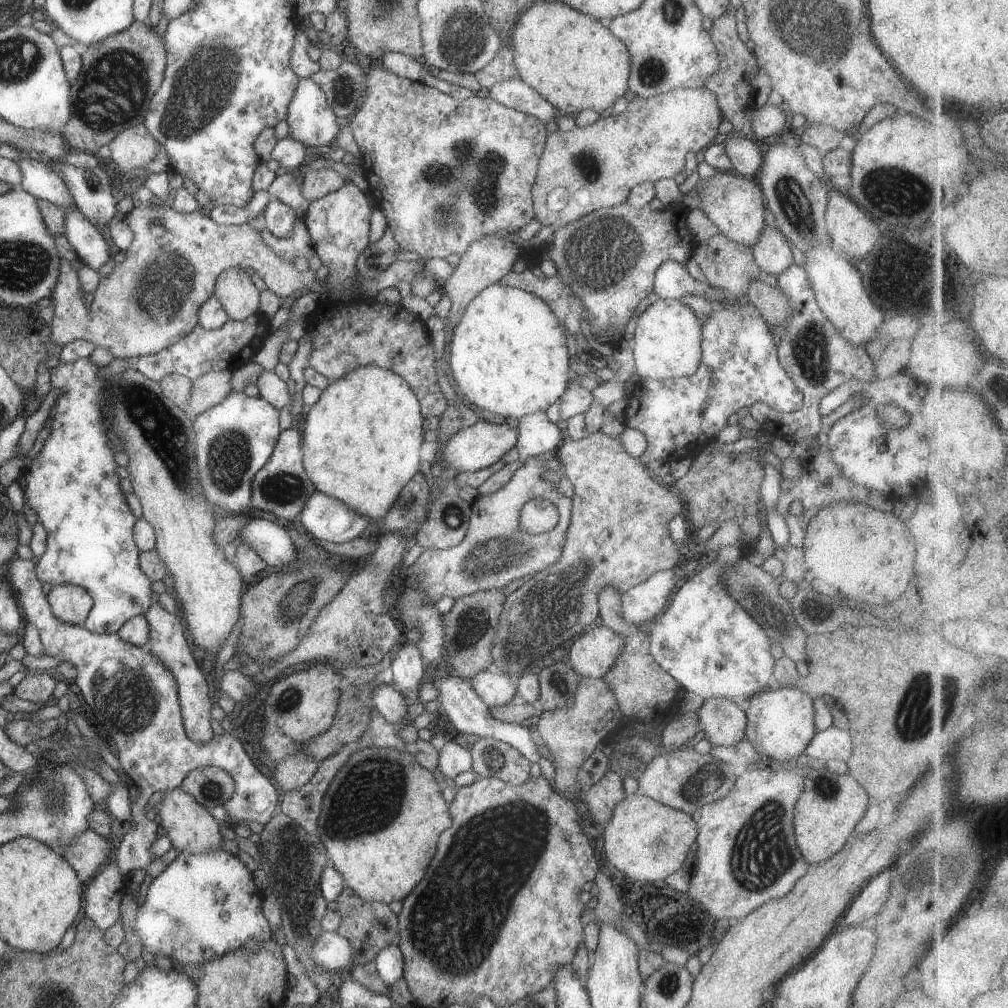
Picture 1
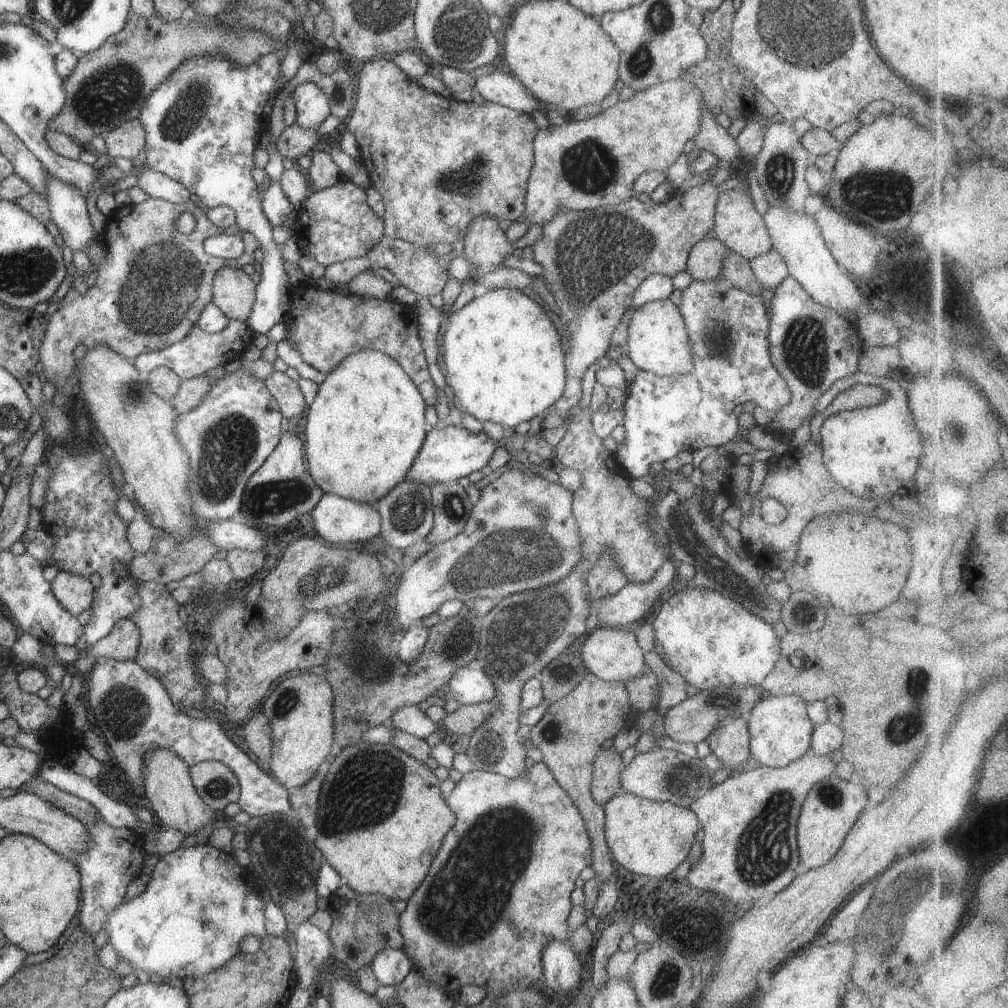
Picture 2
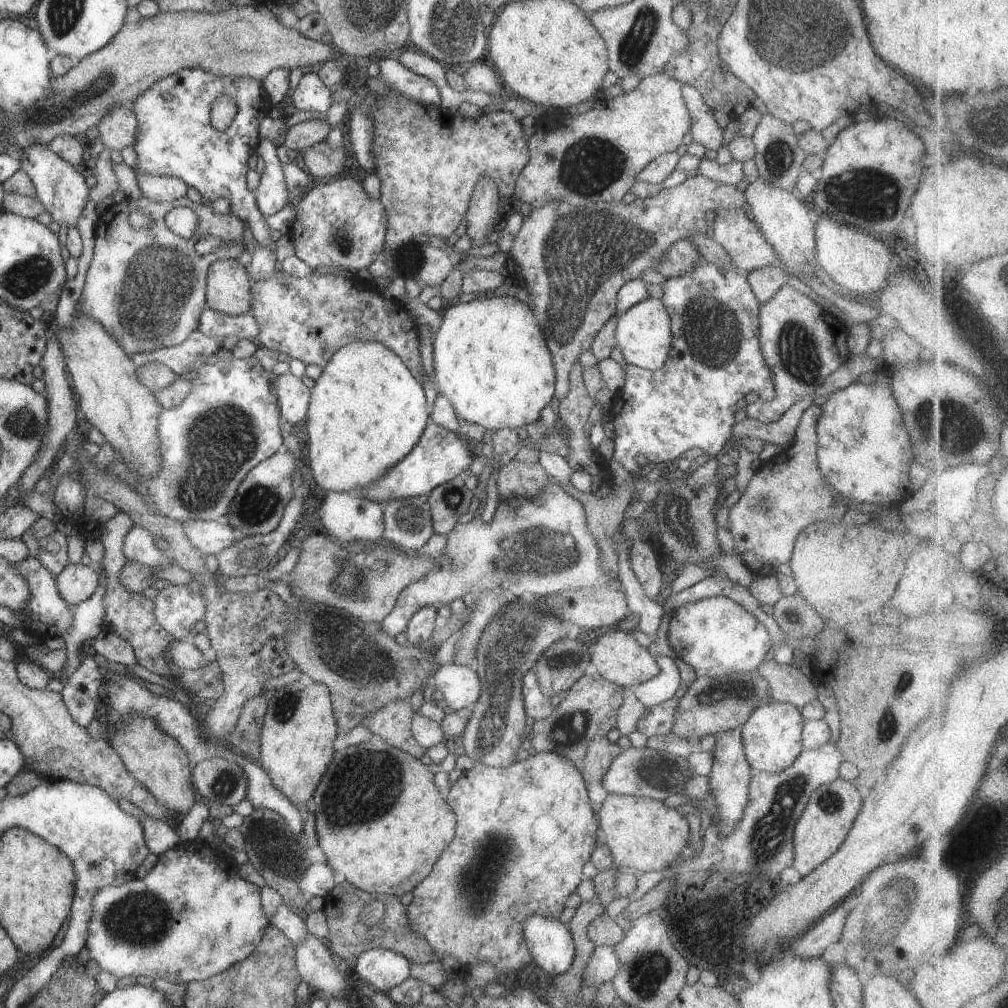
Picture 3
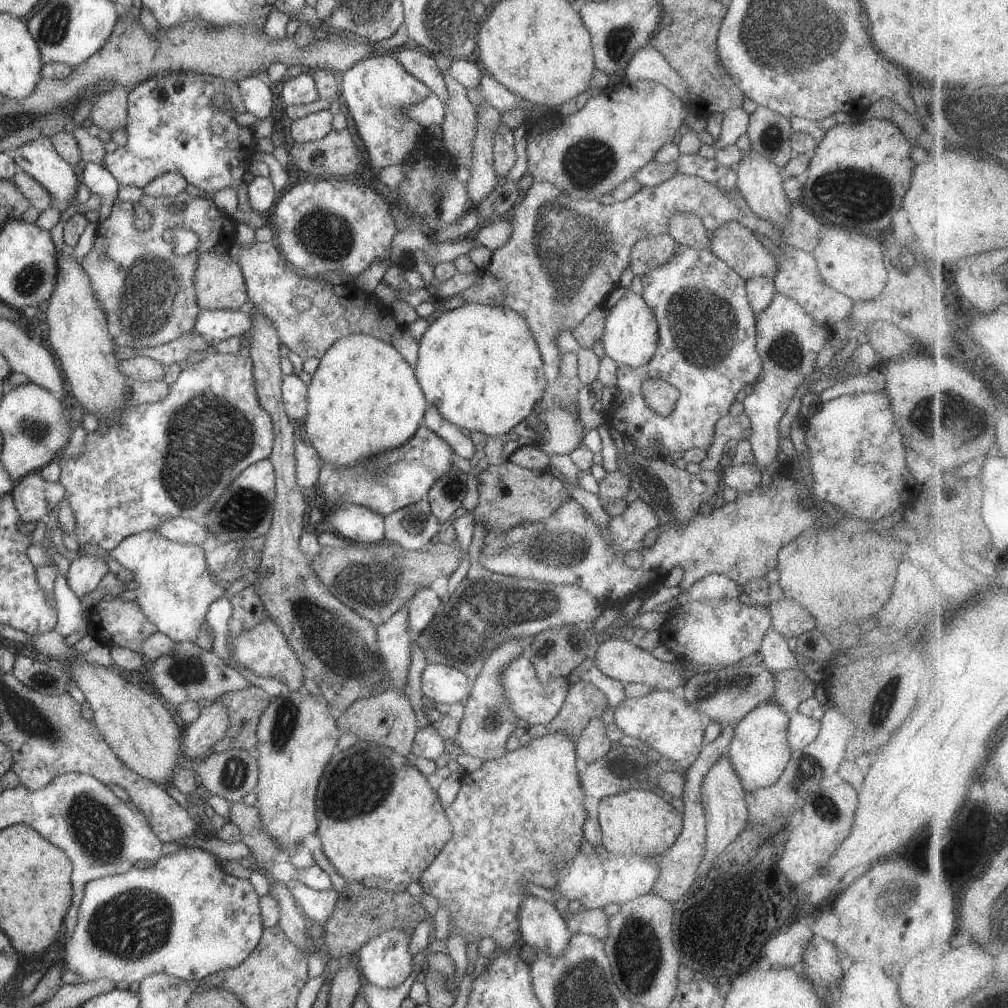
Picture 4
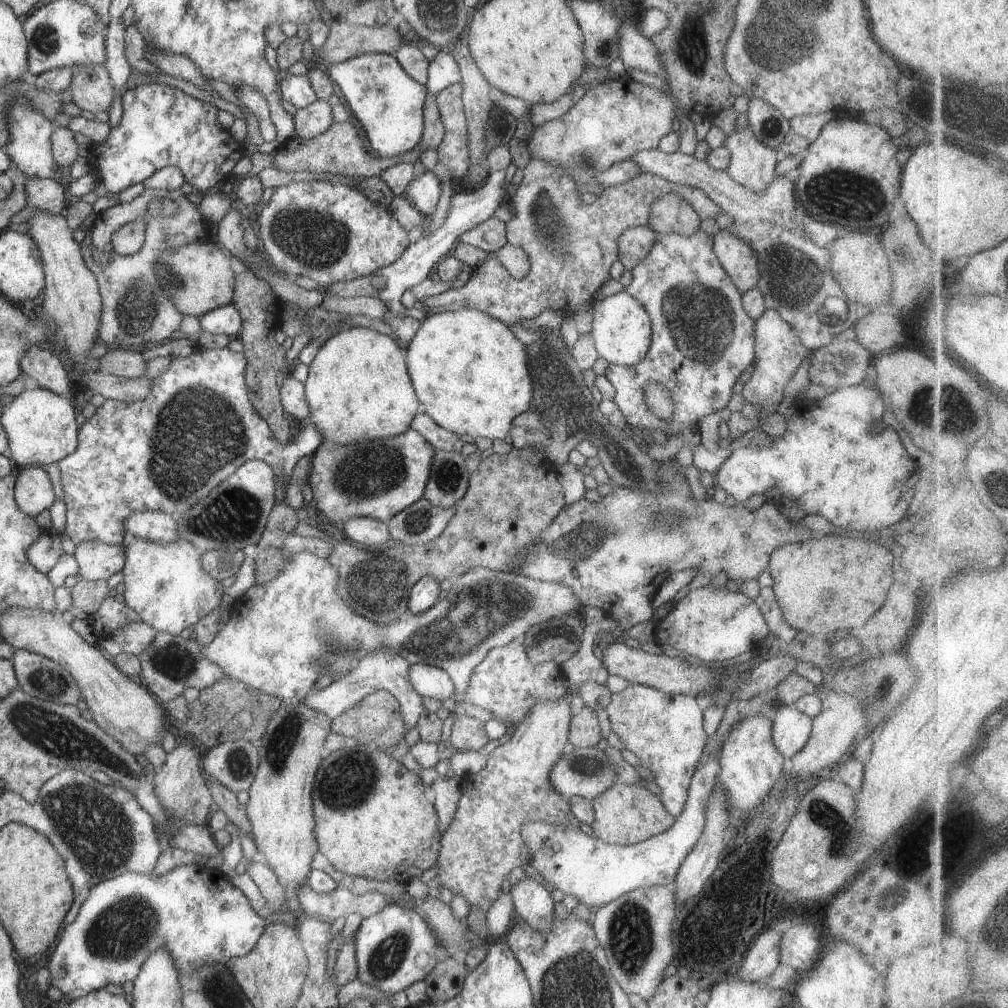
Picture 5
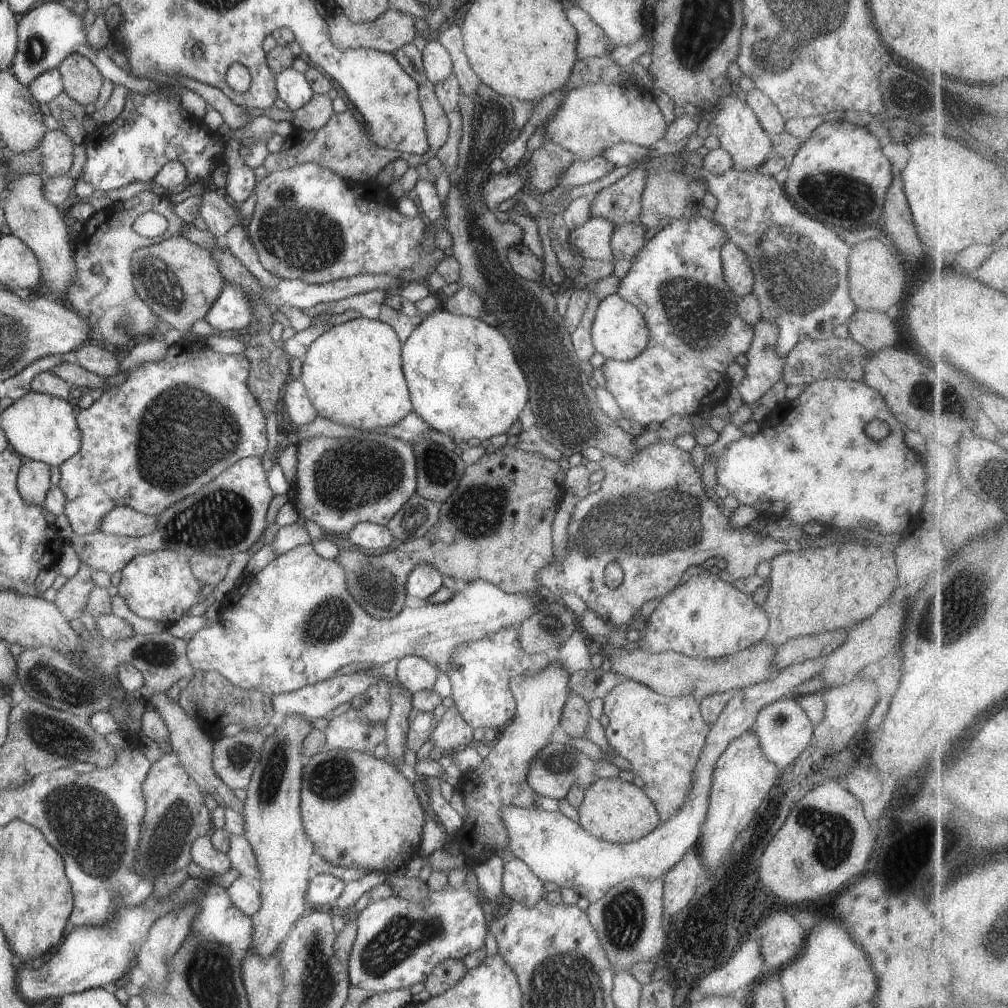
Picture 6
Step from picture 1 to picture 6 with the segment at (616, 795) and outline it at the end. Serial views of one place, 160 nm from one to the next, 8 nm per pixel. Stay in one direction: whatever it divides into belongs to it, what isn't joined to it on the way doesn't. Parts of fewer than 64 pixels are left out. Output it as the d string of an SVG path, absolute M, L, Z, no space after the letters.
M569 692L559 723L567 738L584 737L590 718L588 702L582 696Z

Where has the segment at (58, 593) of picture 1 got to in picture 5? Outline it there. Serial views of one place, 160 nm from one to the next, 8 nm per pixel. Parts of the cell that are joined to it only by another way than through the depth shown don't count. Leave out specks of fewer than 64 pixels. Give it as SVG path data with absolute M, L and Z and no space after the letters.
M86 540L76 545L74 557L78 563L78 575L76 577L84 578L88 581L107 580L116 572L124 568L126 554L124 554L124 545L104 544L100 540Z

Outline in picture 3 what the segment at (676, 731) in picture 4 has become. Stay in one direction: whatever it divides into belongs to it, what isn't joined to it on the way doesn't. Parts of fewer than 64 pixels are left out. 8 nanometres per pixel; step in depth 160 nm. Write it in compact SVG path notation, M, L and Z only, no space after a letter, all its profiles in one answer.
M674 696L658 706L645 708L644 716L637 723L637 730L644 733L648 739L672 734L678 703L679 700Z

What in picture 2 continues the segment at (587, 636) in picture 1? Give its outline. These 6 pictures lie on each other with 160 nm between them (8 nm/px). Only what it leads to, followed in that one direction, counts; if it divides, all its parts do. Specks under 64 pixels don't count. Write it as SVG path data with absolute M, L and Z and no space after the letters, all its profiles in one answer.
M597 626L589 632L579 655L588 672L594 676L605 681L624 682L644 672L644 653L636 641L634 627Z

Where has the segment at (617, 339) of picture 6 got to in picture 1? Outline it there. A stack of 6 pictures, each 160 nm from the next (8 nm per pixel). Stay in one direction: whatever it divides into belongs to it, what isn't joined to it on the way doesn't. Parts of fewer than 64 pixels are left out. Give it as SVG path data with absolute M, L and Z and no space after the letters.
M658 299L644 310L634 332L635 374L641 378L667 380L694 375L702 357L702 318L679 299Z

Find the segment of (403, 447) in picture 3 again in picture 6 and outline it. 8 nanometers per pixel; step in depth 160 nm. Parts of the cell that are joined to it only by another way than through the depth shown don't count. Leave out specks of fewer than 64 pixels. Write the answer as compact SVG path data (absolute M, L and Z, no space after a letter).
M365 317L332 326L328 332L318 336L308 346L298 378L306 388L318 417L360 430L380 432L413 412L402 371L402 346L388 324Z

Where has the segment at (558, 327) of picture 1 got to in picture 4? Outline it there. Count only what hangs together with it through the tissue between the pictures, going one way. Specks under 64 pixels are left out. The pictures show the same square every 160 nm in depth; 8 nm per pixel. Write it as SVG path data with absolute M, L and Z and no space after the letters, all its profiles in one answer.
M466 303L462 308L454 308L454 310L446 311L437 320L428 326L428 330L422 334L422 338L418 342L418 360L414 372L420 384L420 388L429 402L431 407L438 410L438 414L448 420L448 423L465 428L470 432L483 433L487 437L503 437L514 428L522 428L522 423L527 420L539 403L546 397L545 387L547 379L544 375L543 362L541 360L536 340L526 324L526 320L522 320L522 316L518 316L518 312L512 312L510 308L502 308L502 306L488 306L484 304Z

